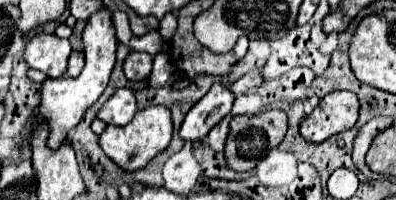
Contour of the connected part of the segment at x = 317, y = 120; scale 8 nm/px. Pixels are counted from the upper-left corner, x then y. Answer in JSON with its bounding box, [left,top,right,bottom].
[300,92,360,144]

